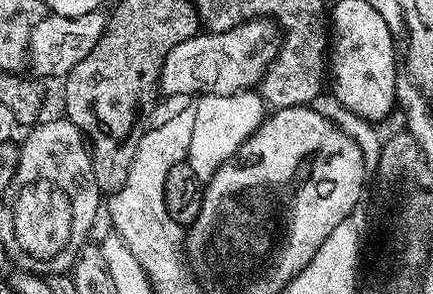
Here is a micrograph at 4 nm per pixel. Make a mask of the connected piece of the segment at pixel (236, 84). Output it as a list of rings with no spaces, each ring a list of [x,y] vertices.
[[[271,19],[242,22],[225,33],[201,31],[169,51],[160,68],[159,92],[163,96],[178,92],[238,93],[259,86],[261,77],[278,50],[278,26]]]

